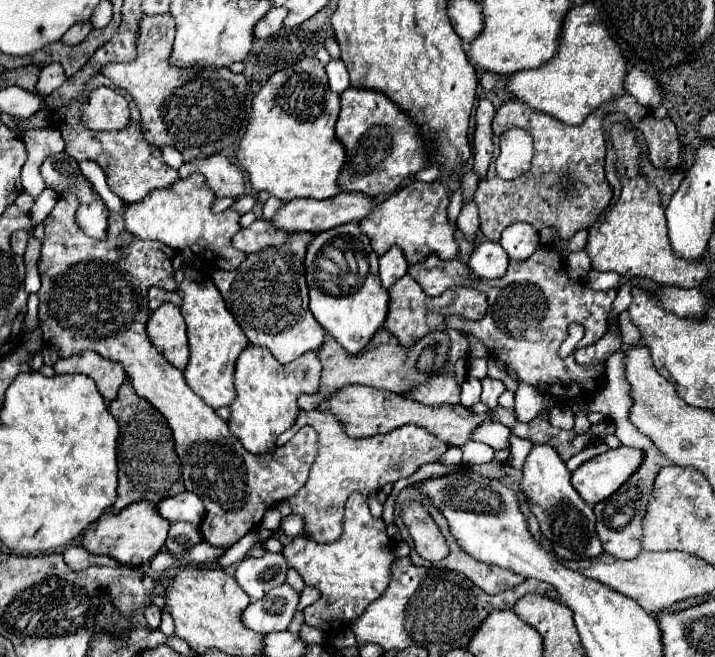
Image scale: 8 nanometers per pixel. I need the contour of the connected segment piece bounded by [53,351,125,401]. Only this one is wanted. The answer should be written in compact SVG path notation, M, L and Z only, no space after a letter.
M85 351L85 353L79 353L79 355L67 357L67 359L59 359L53 365L53 369L55 369L57 375L83 373L83 375L91 377L105 401L117 399L117 391L125 381L123 367L115 361L103 359L95 351Z

